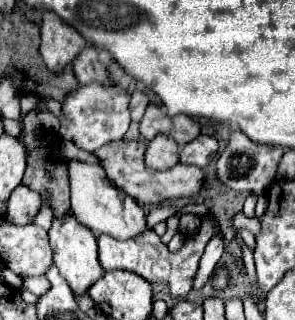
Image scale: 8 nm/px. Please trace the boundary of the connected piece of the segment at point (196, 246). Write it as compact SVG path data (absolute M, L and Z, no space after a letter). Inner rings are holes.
M207 212L203 218L201 218L201 228L199 232L187 240L183 244L183 248L179 252L169 252L167 246L161 242L161 238L153 232L153 230L145 230L141 236L133 238L133 240L115 240L113 236L107 236L107 234L101 234L97 238L97 244L99 244L99 262L105 270L129 270L129 272L135 272L139 276L143 276L145 280L149 280L151 284L153 282L163 282L163 284L169 284L171 288L171 296L173 298L183 298L183 294L187 294L191 290L191 284L193 284L193 276L197 272L197 266L199 266L199 258L205 250L205 244L213 238L215 234L215 222L217 222L217 216L213 212Z

